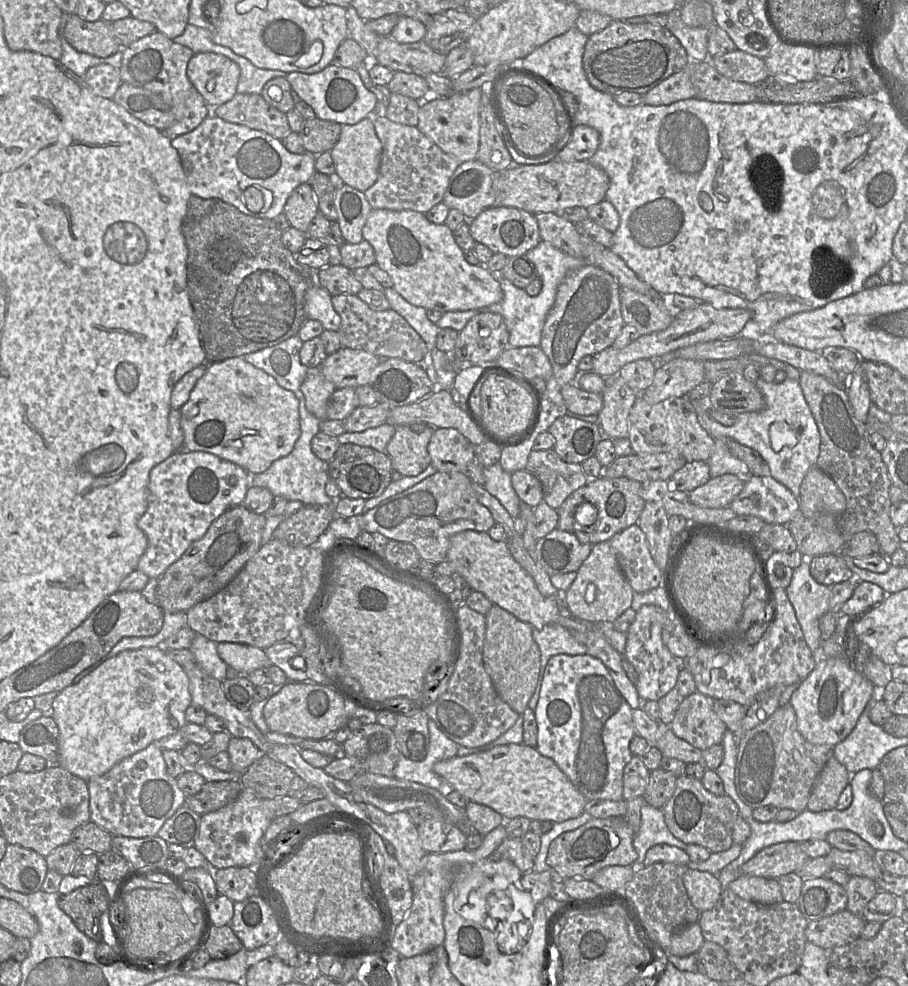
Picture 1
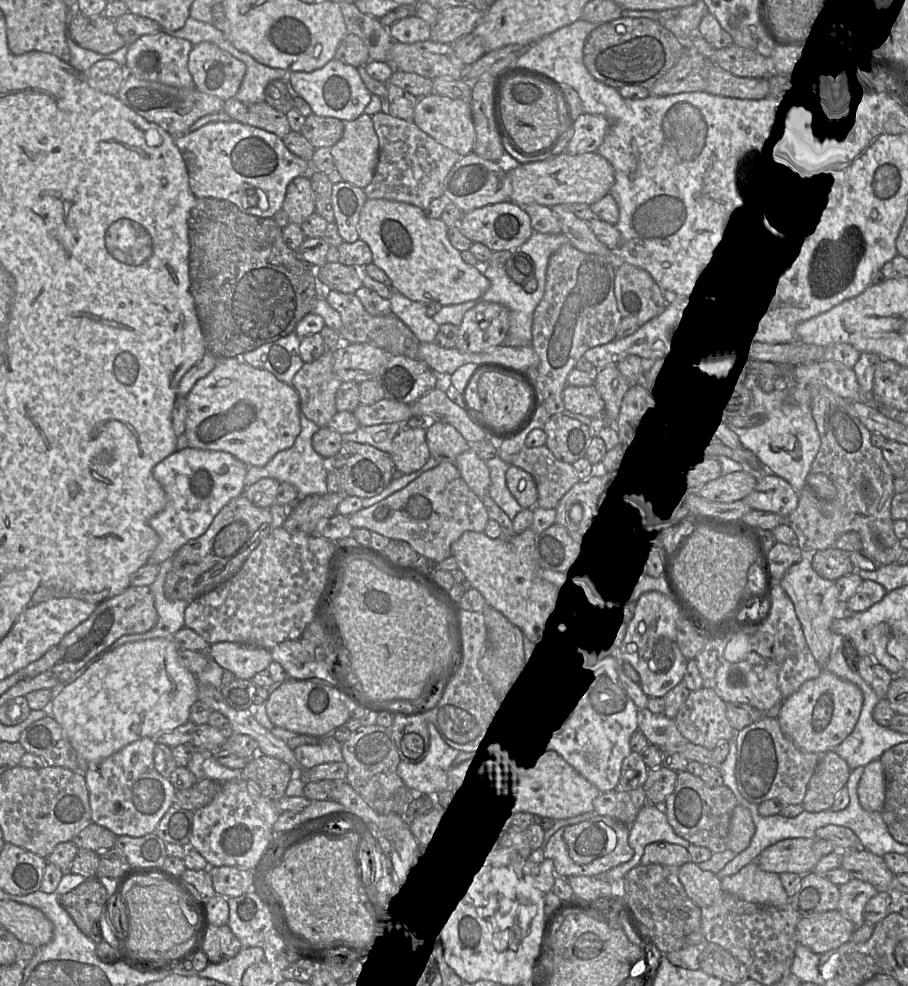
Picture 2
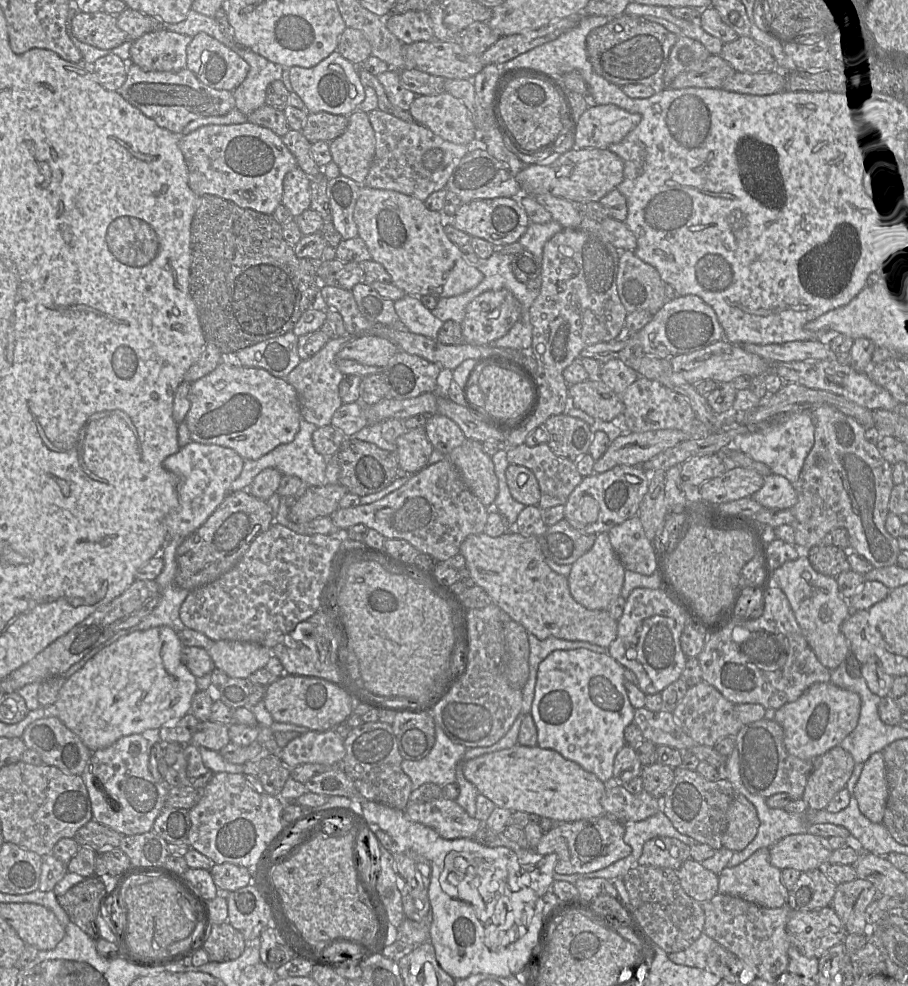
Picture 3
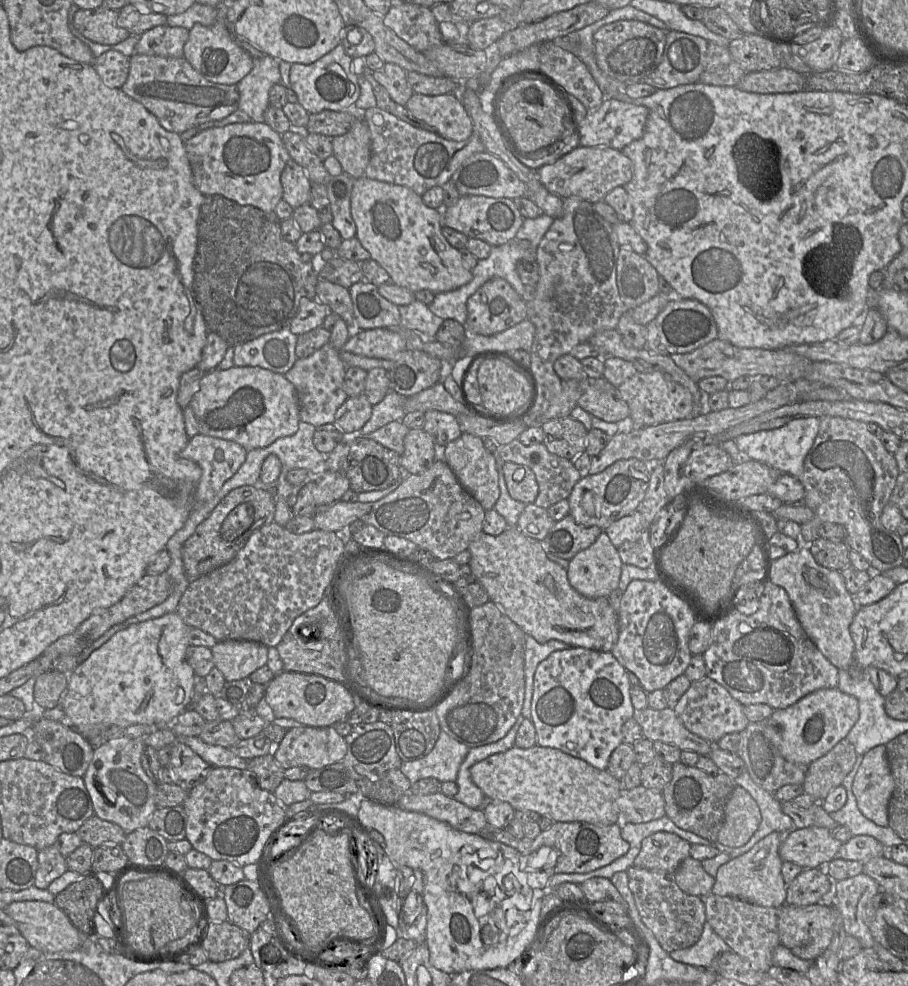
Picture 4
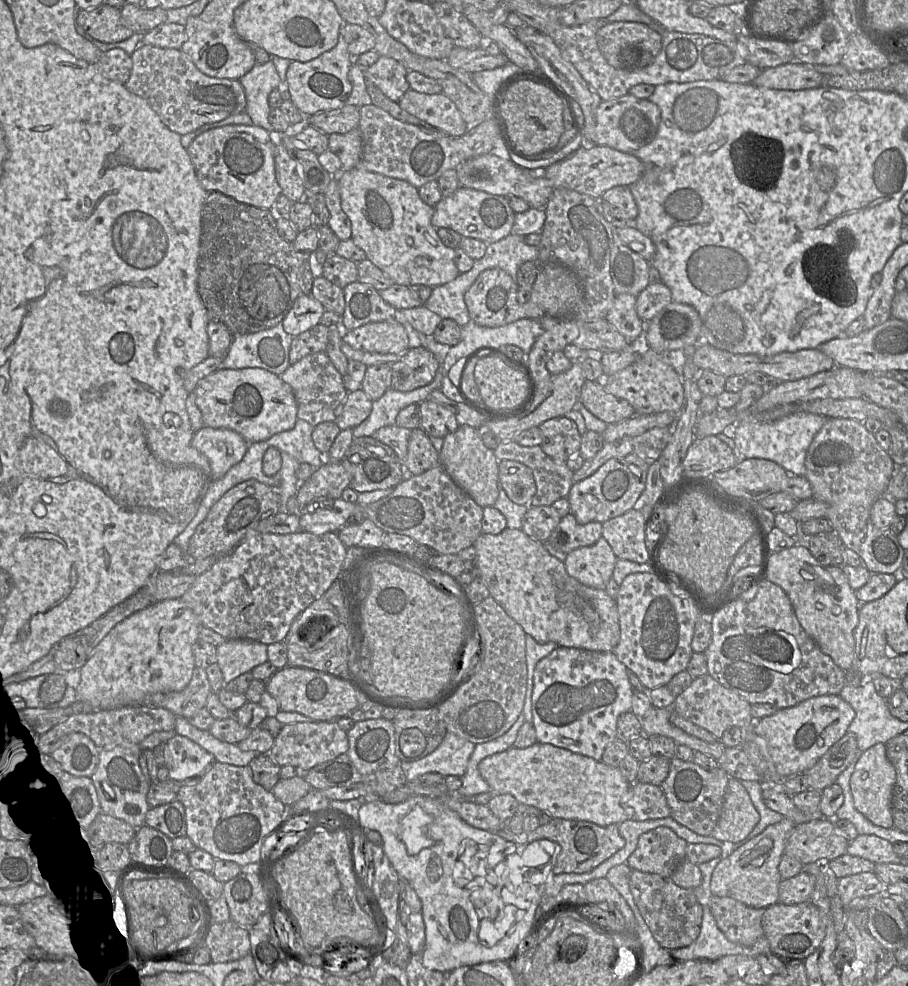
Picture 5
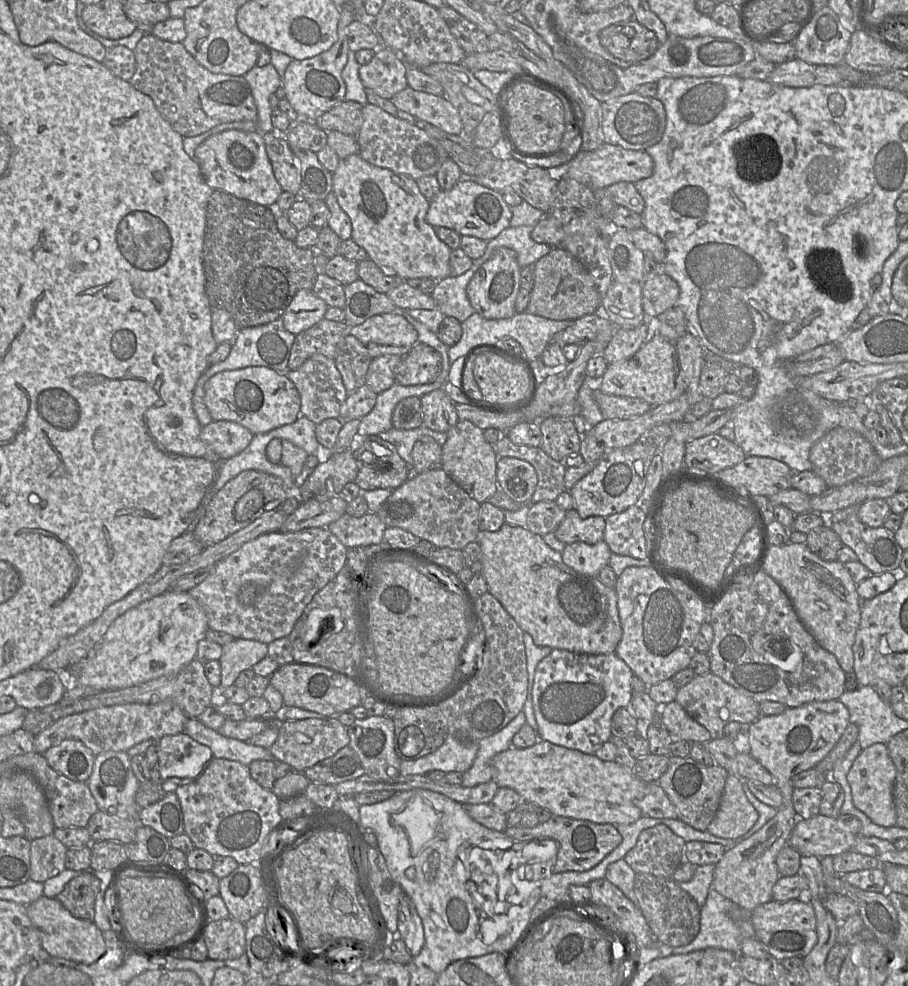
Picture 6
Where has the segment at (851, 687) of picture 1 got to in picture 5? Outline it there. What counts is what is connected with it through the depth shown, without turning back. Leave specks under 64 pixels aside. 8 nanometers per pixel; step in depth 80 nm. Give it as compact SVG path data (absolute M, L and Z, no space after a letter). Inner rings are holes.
M822 695L756 720L753 732L766 740L778 773L789 777L812 768L848 732L854 717L854 709L840 695Z

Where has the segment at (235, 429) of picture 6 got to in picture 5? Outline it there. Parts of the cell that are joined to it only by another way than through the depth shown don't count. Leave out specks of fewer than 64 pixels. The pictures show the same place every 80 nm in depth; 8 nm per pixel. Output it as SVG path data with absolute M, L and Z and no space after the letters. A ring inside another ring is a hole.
M204 426L192 438L192 445L209 461L211 481L223 477L232 466L239 463L248 444L239 433L226 428Z

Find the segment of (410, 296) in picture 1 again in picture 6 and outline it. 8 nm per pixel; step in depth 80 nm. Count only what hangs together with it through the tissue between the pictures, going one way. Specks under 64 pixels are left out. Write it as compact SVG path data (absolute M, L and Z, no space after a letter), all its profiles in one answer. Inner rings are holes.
M359 154L340 159L332 173L332 192L341 209L351 221L351 239L361 246L375 264L389 267L404 281L413 278L432 278L441 280L450 276L451 249L436 235L433 226L426 222L429 200L420 192L416 180L409 175L395 173L365 161Z

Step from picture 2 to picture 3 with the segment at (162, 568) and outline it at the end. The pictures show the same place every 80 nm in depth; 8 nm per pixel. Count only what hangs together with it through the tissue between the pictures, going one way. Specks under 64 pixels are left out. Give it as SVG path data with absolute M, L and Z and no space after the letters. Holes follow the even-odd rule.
M176 537L169 539L162 548L160 555L164 560L164 567L157 578L155 578L160 588L160 602L137 625L130 627L131 632L148 630L157 626L179 628L180 607L190 592L174 583L177 569L176 552L185 538Z

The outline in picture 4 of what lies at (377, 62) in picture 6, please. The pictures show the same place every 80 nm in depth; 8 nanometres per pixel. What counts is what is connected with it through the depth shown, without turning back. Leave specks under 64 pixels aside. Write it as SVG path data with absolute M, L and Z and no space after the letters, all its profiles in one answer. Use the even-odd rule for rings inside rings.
M393 63L384 65L372 72L374 79L385 88L390 98L405 106L409 98L414 93L406 80L406 71Z

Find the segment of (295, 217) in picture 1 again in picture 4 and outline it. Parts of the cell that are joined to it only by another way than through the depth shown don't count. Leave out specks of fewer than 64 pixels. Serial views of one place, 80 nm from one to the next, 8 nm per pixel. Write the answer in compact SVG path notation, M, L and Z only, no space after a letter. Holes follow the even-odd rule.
M290 159L280 176L283 197L293 209L309 203L311 182L305 170Z

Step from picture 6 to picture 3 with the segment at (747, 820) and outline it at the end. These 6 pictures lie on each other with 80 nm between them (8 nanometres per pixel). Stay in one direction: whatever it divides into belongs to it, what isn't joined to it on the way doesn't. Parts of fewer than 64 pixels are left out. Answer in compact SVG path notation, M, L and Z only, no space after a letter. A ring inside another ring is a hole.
M736 794L727 810L727 826L722 835L722 846L741 851L755 838L760 821L754 805L742 794Z

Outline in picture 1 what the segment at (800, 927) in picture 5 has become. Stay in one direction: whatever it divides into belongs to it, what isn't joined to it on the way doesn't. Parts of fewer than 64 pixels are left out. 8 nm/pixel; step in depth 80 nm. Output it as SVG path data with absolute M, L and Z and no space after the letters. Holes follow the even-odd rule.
M843 910L819 920L809 921L805 936L808 942L831 951L858 939L865 924L862 916Z

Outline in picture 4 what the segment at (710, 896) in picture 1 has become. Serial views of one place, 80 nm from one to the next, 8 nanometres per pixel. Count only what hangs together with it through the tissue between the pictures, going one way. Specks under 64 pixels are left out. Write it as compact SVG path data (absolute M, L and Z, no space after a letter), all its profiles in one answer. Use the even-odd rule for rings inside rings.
M691 857L686 858L674 872L679 888L693 896L705 897L712 892L715 878L703 868L701 861Z

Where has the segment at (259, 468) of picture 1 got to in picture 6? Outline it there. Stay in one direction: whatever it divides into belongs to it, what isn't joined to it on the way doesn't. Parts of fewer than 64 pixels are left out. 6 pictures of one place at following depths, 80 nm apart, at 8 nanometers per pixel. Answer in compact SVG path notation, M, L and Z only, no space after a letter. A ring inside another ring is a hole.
M249 366L215 374L205 383L204 402L213 421L236 422L253 435L293 423L301 416L300 394L294 383L286 375L264 366Z

